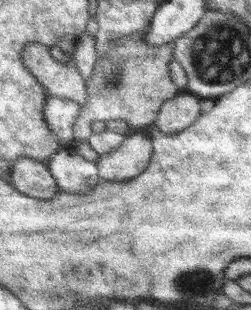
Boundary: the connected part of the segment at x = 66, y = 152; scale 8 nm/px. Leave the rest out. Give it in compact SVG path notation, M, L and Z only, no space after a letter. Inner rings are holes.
M72 146L55 152L46 166L58 183L59 190L66 193L85 194L100 179L97 164L82 158Z

